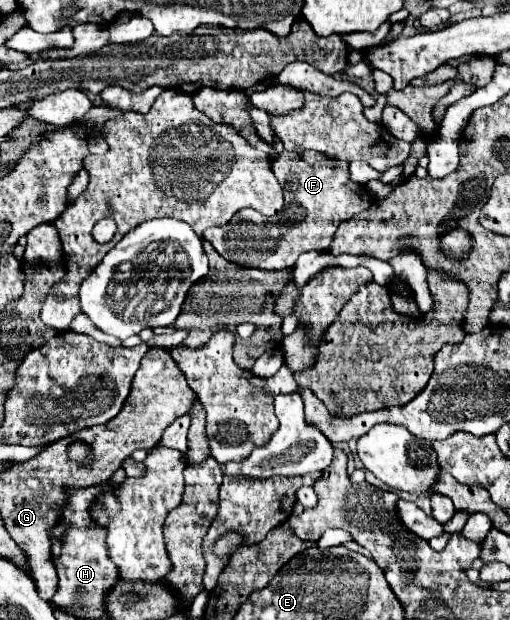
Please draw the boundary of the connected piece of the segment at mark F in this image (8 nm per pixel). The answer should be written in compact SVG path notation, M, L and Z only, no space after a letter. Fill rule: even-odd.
M281 152L273 162L273 174L283 186L285 206L289 206L291 222L273 222L267 228L265 226L249 228L243 224L229 222L227 226L205 230L205 240L209 240L225 260L237 266L263 268L263 270L293 268L299 254L311 250L325 252L339 224L353 218L361 210L367 210L367 206L373 204L373 196L371 194L367 196L367 192L359 184L351 182L347 166L343 166L337 160L307 164L297 154ZM243 238L247 242L237 242Z

